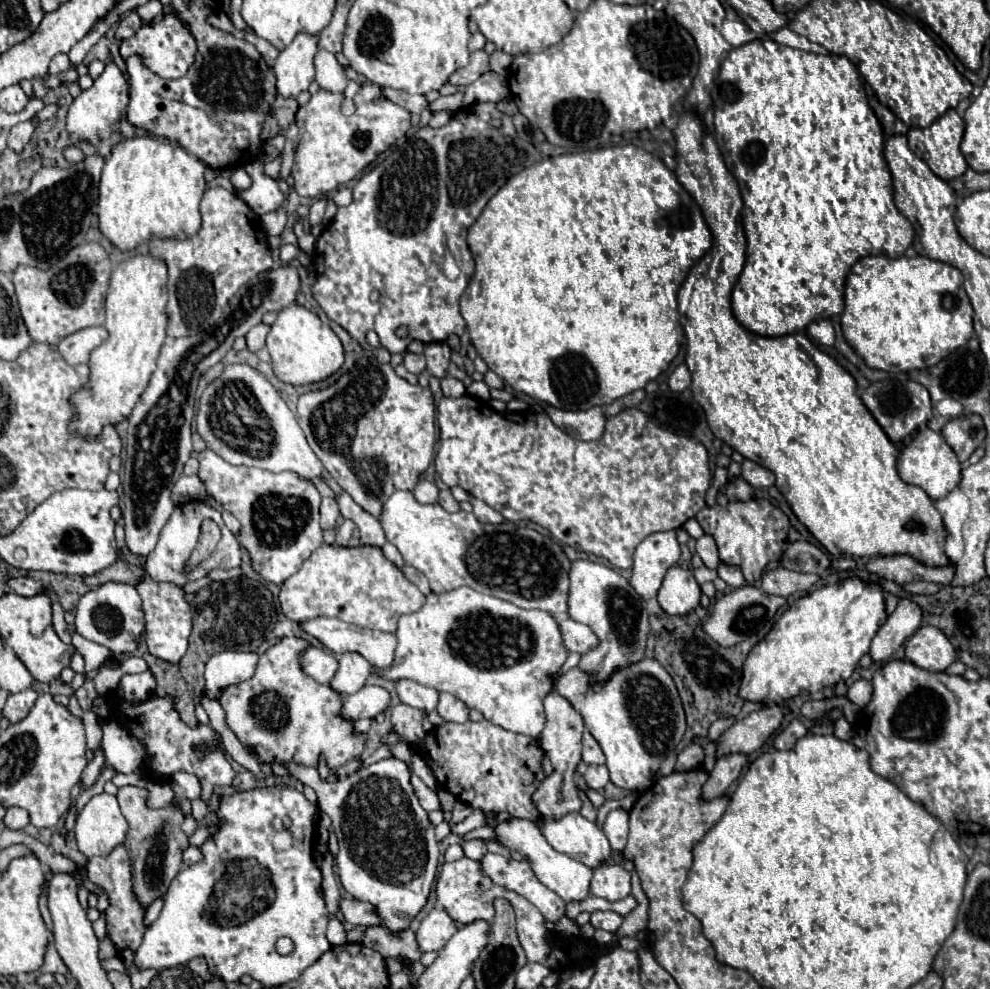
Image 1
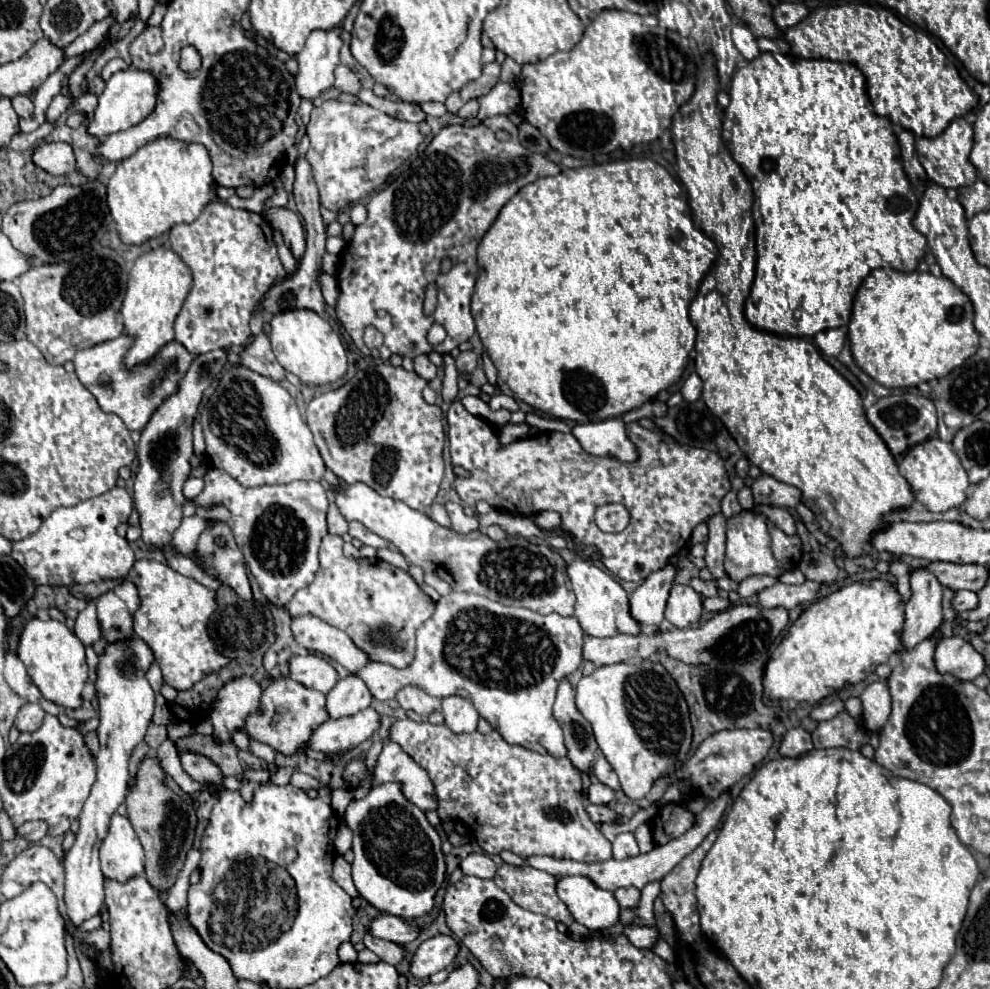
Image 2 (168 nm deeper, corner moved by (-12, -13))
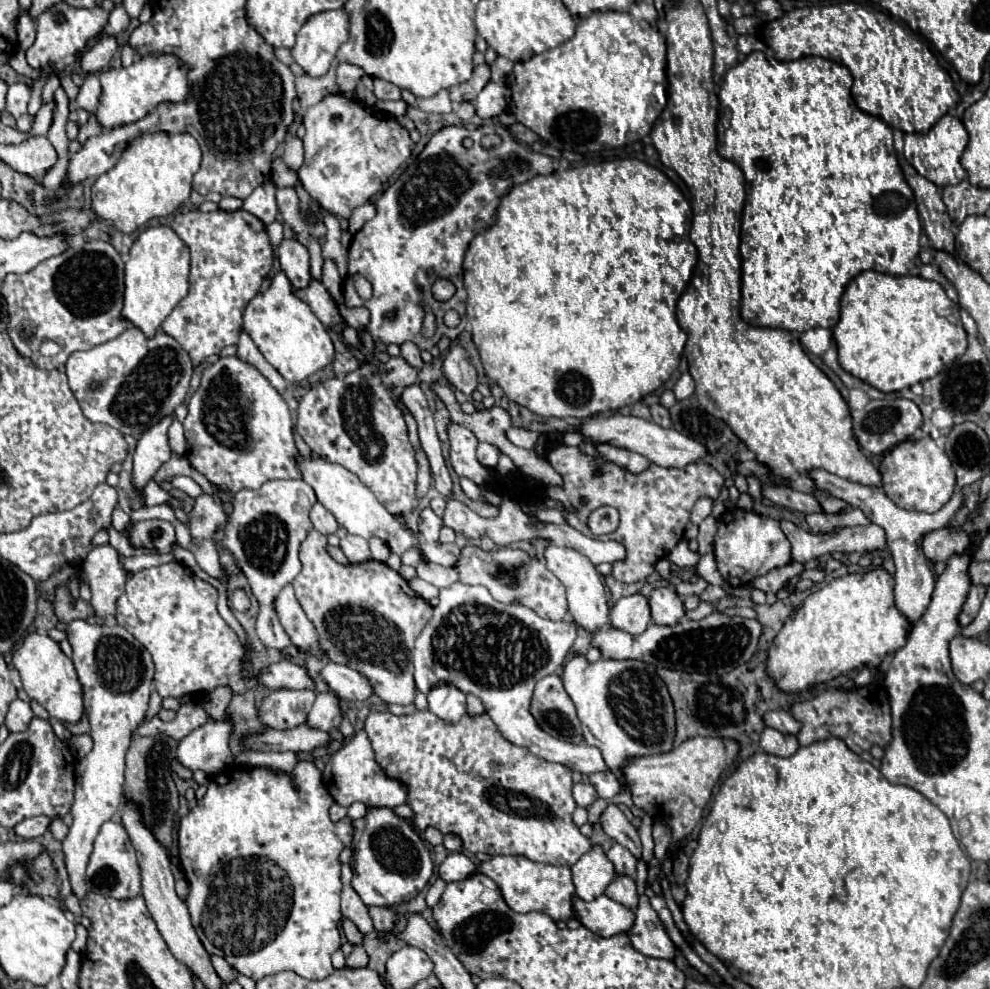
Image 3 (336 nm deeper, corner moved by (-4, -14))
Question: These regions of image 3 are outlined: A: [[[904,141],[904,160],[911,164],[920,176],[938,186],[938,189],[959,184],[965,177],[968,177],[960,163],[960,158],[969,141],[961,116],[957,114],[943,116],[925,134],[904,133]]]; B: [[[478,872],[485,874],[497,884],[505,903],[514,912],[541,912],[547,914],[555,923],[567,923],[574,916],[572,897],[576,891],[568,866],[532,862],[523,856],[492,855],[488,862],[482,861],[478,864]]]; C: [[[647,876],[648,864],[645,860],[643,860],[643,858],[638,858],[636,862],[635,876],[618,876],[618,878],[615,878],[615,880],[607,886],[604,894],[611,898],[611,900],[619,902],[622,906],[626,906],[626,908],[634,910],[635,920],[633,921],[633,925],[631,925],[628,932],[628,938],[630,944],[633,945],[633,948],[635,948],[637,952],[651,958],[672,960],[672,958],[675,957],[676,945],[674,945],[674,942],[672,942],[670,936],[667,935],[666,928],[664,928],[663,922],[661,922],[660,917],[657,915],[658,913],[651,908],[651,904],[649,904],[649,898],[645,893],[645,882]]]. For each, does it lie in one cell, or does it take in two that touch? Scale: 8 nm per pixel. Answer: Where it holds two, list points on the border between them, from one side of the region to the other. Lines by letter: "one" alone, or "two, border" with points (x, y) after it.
A: one
B: one
C: two, border (634, 877), (633, 881), (637, 894), (637, 904), (634, 910)

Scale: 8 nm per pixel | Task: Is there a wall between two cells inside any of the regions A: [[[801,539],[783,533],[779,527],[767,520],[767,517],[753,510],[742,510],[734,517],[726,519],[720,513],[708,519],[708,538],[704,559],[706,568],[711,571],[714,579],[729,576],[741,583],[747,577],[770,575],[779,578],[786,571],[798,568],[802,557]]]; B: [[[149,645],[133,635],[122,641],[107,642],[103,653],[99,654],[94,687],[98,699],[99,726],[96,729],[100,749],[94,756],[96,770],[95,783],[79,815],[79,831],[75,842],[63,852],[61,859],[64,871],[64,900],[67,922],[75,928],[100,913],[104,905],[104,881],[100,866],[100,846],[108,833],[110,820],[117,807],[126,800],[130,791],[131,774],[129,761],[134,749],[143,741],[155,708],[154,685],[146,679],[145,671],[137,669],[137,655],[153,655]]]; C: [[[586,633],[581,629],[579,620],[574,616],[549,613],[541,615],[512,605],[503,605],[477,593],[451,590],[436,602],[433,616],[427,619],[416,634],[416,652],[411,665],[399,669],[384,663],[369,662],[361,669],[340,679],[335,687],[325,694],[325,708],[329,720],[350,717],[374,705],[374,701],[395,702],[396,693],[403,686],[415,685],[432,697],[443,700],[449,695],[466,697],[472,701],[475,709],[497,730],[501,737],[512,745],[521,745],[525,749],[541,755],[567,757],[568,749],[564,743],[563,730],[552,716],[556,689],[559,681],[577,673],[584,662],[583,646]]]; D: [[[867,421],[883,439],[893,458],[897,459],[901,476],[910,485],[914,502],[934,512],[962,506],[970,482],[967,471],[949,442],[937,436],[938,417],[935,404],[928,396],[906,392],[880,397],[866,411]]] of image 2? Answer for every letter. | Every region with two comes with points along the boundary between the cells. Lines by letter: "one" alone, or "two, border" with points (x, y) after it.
A: two, border (727, 519), (725, 521), (723, 559), (723, 566), (727, 575)
B: one
C: two, border (352, 674), (362, 681), (374, 700)
D: two, border (936, 434), (913, 444), (897, 459)

